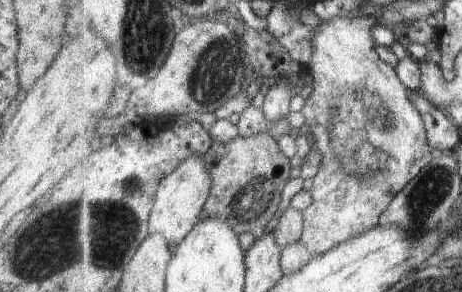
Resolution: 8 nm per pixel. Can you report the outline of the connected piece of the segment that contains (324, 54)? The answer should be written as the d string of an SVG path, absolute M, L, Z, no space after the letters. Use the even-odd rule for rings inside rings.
M335 17L325 20L313 39L315 57L309 66L314 76L314 91L302 112L306 123L312 125L312 148L320 150L324 157L318 174L314 177L311 193L313 205L305 213L303 245L313 253L313 258L329 253L337 245L365 235L381 223L381 216L436 157L430 145L428 126L424 113L413 101L412 92L401 81L398 69L381 57L378 43L373 37L377 19L369 17Z

